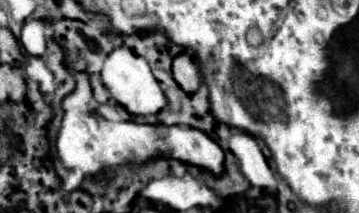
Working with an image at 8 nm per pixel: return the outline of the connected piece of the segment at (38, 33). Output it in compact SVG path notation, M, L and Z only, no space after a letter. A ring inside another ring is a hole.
M28 19L19 41L30 55L42 55L42 19Z

